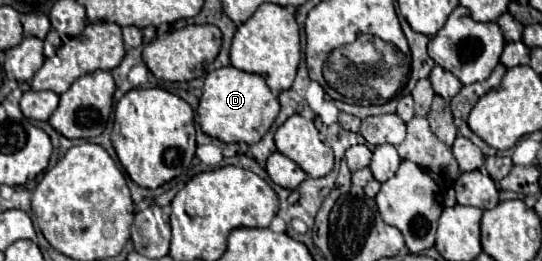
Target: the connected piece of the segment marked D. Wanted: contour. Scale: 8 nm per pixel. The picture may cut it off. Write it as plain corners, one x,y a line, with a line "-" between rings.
232,65
214,69
206,75
204,91
198,105
198,123
202,131
224,143
256,143
272,127
280,111
278,99
270,93
264,79
256,73
240,71

